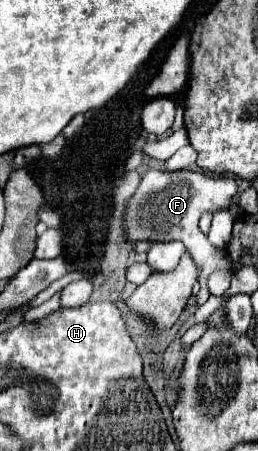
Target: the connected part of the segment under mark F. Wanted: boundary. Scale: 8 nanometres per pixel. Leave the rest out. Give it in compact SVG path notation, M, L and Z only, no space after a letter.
M149 170L145 172L137 192L127 204L125 212L125 230L129 240L181 240L185 248L191 252L193 260L199 264L200 284L199 293L196 296L197 304L203 305L209 298L207 278L213 272L233 272L227 254L219 254L209 240L199 230L199 218L205 212L221 212L229 208L229 196L235 196L237 184L233 178L209 178L203 172L183 170L183 172L159 172Z

